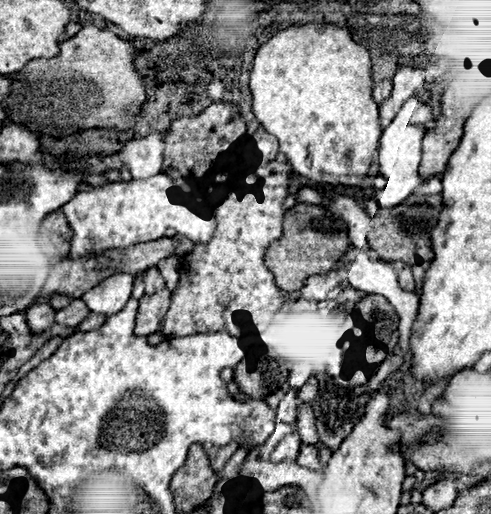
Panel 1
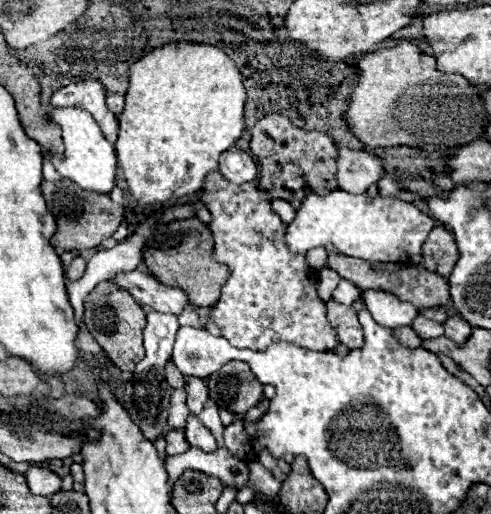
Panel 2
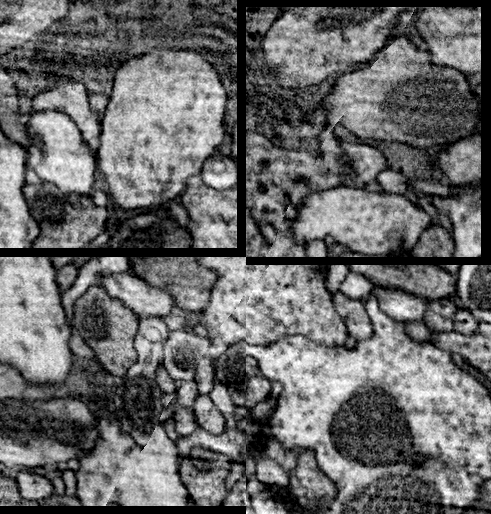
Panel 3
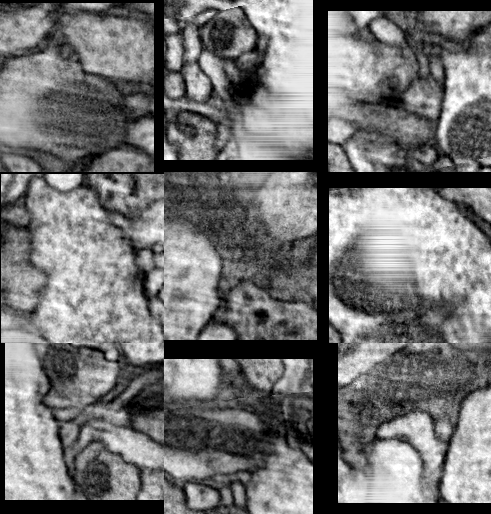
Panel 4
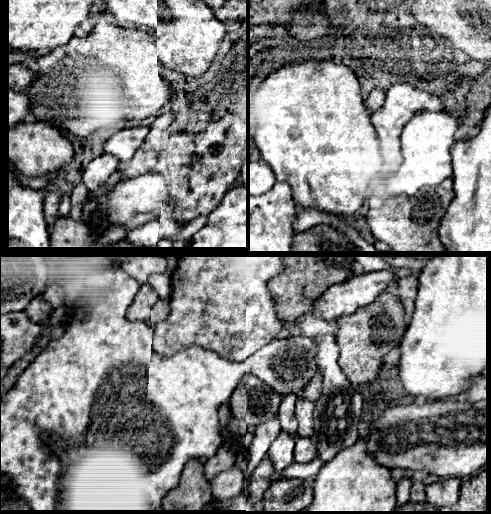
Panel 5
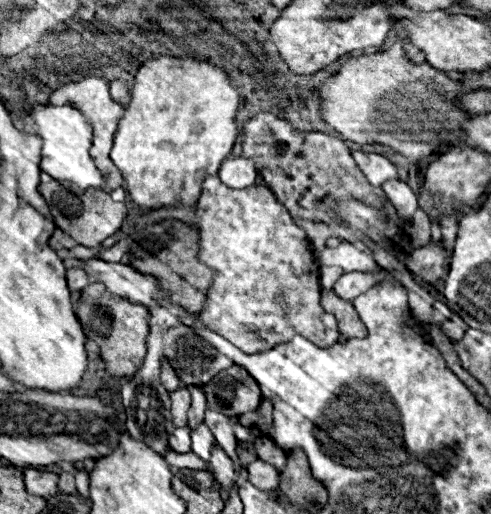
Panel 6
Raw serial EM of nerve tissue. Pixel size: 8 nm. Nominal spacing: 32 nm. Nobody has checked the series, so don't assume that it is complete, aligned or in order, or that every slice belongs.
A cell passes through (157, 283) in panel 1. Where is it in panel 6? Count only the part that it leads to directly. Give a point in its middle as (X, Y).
(352, 285)

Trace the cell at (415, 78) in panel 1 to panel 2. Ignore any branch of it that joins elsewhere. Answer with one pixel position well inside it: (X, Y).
(90, 96)

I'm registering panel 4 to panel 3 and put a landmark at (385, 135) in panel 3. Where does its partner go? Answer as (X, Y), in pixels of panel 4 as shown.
(38, 145)

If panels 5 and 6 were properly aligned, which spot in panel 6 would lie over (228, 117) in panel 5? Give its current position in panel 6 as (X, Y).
(269, 115)

